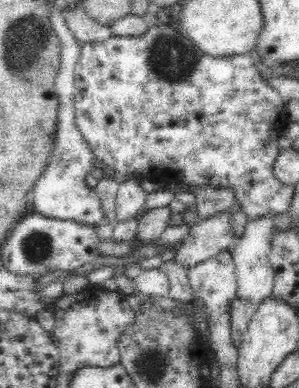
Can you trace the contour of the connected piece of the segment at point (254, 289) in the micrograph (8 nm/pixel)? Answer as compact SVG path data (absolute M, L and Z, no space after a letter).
M265 214L256 218L249 218L245 223L245 229L243 229L243 233L241 233L237 244L233 249L228 250L237 270L236 282L238 290L236 291L236 296L255 302L255 307L257 307L263 298L266 298L269 294L273 294L275 270L269 263L271 241L273 241L277 233L273 217L273 214Z

